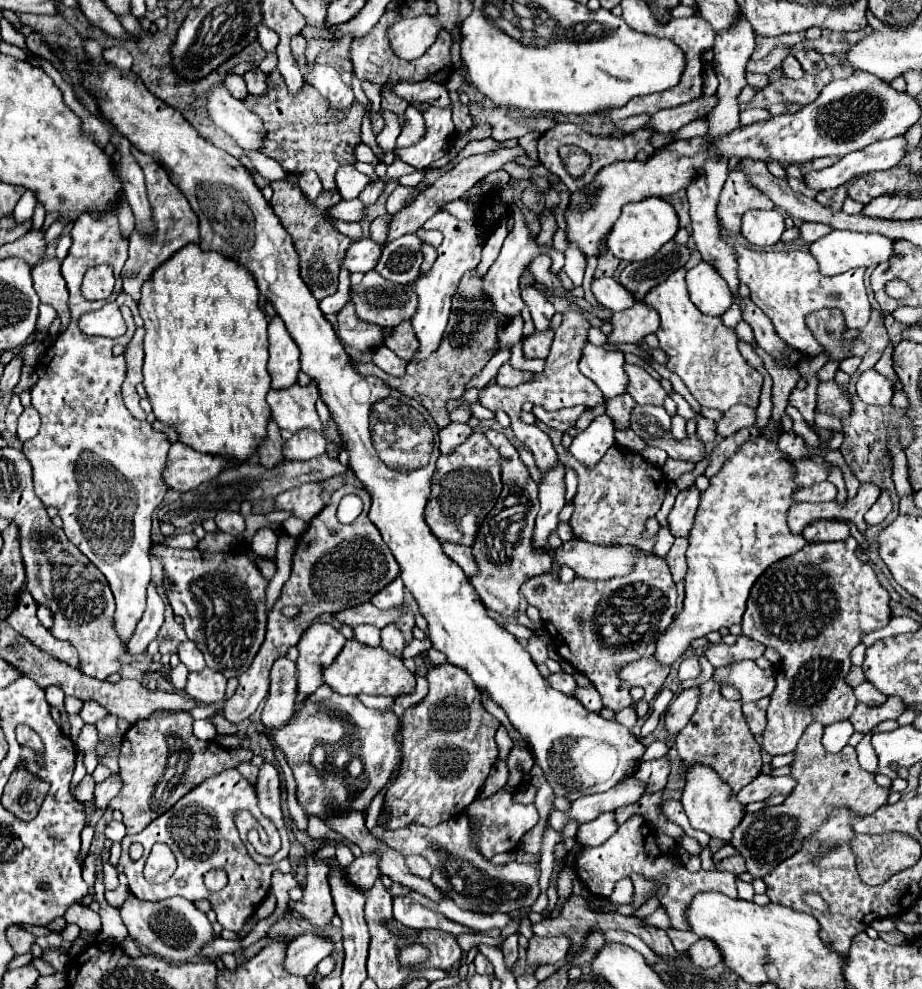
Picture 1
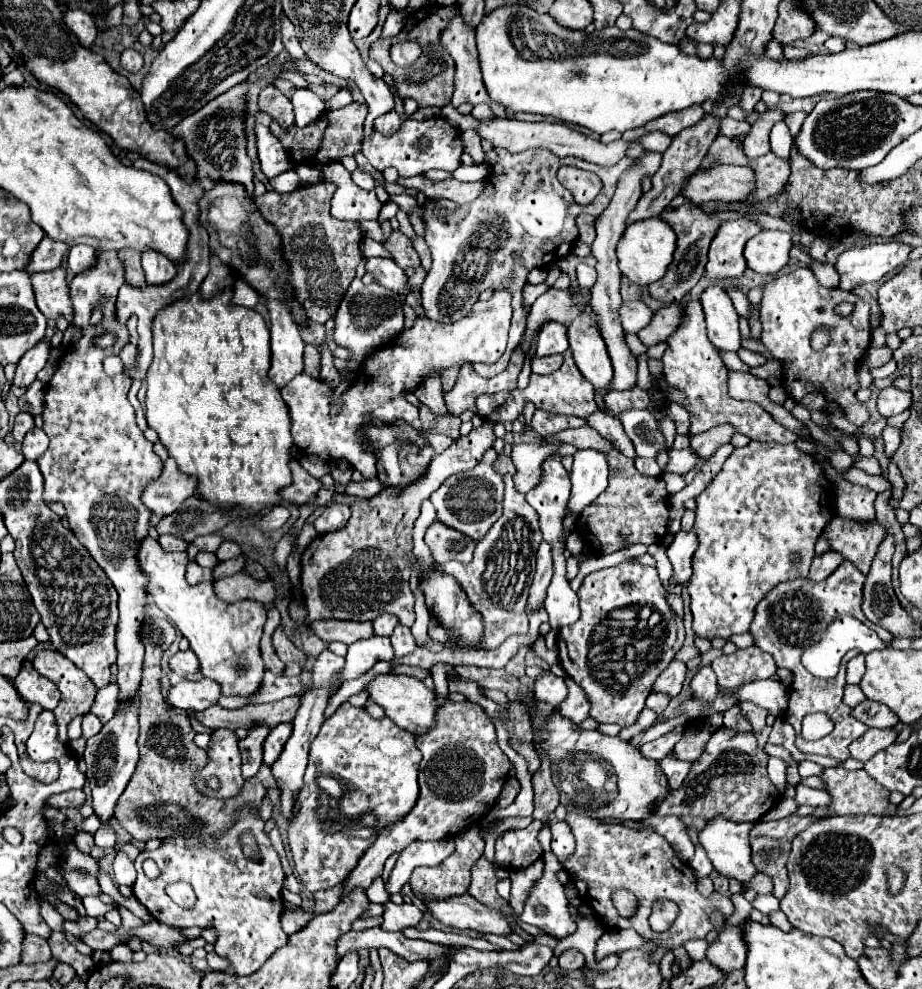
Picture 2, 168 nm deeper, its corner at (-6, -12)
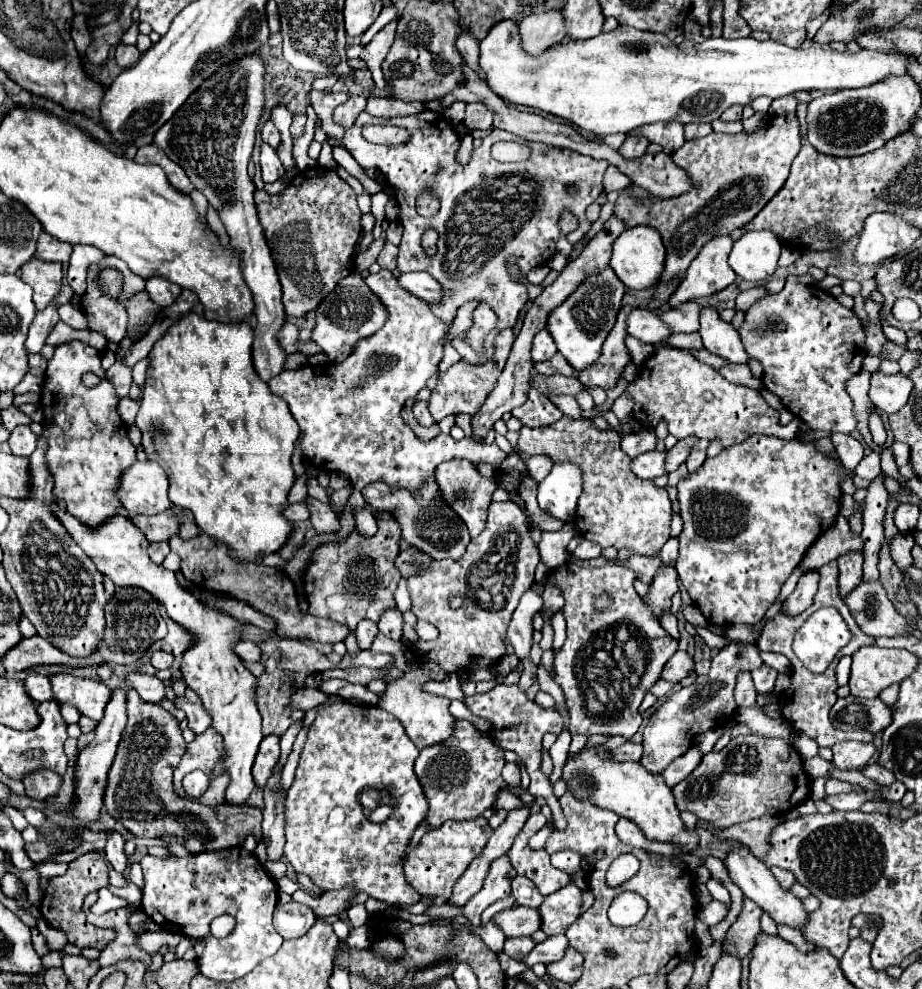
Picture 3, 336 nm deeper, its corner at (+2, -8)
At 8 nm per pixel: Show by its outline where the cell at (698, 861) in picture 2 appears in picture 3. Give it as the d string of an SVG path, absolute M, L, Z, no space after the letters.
M712 876L712 878L708 878L708 882L706 882L706 888L710 890L712 898L716 898L716 900L720 900L720 902L726 902L726 904L730 904L730 894L728 894L728 890L722 886L722 882L720 882L720 880L716 880L714 876Z

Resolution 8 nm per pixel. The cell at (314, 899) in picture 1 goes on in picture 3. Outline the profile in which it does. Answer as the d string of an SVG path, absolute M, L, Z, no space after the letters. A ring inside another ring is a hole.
M338 702L318 710L316 720L310 726L308 740L302 748L300 762L296 768L294 782L286 798L286 844L284 856L294 866L298 874L310 876L310 880L322 890L338 890L340 886L358 886L360 892L372 898L388 902L388 906L414 904L420 894L408 886L402 870L402 856L416 826L428 812L428 802L424 802L424 792L420 790L418 778L414 774L414 760L418 748L406 736L402 724L378 706ZM364 788L386 792L390 796L390 806L394 812L386 822L374 824L366 818L360 804L360 794Z

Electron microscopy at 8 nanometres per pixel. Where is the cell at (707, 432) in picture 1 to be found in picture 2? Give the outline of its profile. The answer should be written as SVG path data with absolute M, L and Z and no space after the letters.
M670 448L668 450L668 464L664 466L664 472L672 472L672 474L686 474L688 470L692 470L698 464L698 456L686 448L686 450L676 450Z

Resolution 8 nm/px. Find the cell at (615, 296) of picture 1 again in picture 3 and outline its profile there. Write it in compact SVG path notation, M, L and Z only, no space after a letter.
M634 308L628 314L626 322L628 322L628 328L626 328L628 334L648 344L658 344L672 334L668 326L664 326L660 318L654 312L648 312L646 308Z

